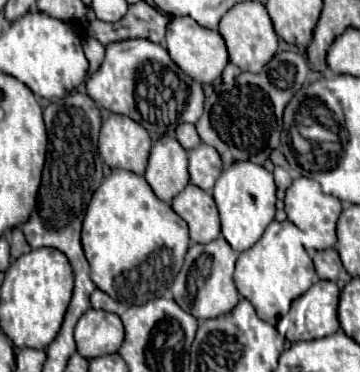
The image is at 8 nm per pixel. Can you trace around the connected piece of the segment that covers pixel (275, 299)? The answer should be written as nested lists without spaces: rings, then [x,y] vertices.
[[[273,220],[259,242],[239,254],[235,266],[237,290],[255,306],[257,316],[269,324],[277,324],[277,320],[289,312],[291,302],[311,288],[313,278],[315,268],[301,244],[301,230],[293,228],[289,220]]]

